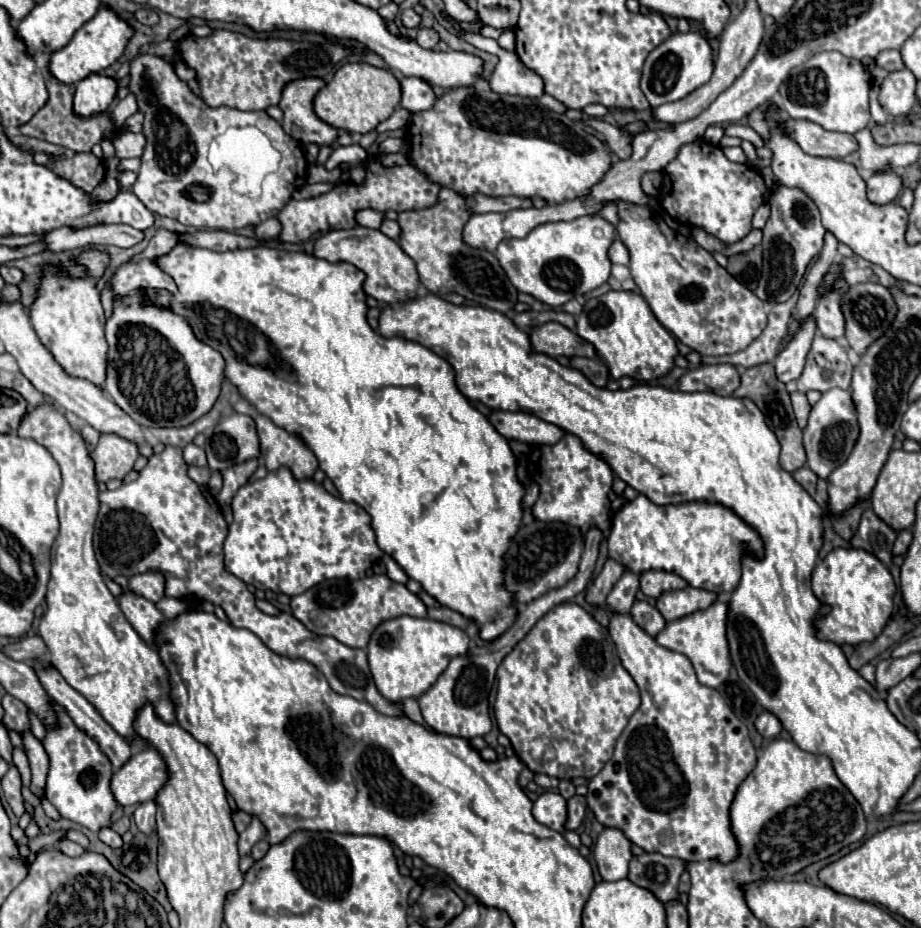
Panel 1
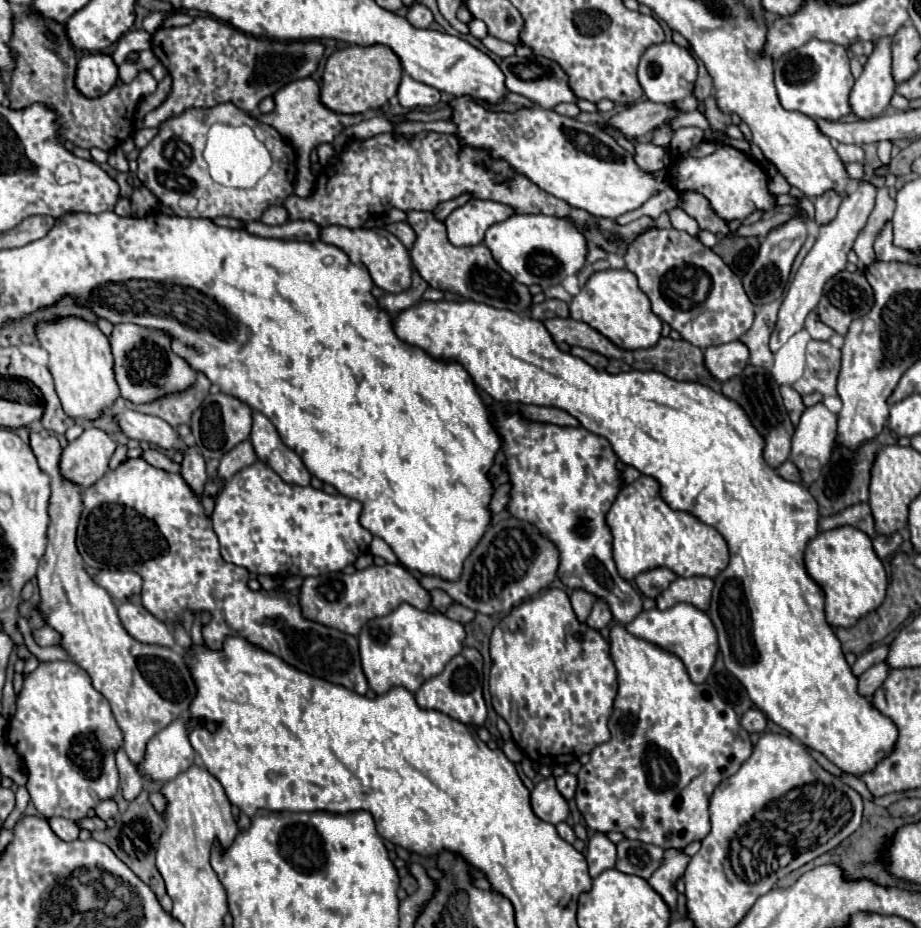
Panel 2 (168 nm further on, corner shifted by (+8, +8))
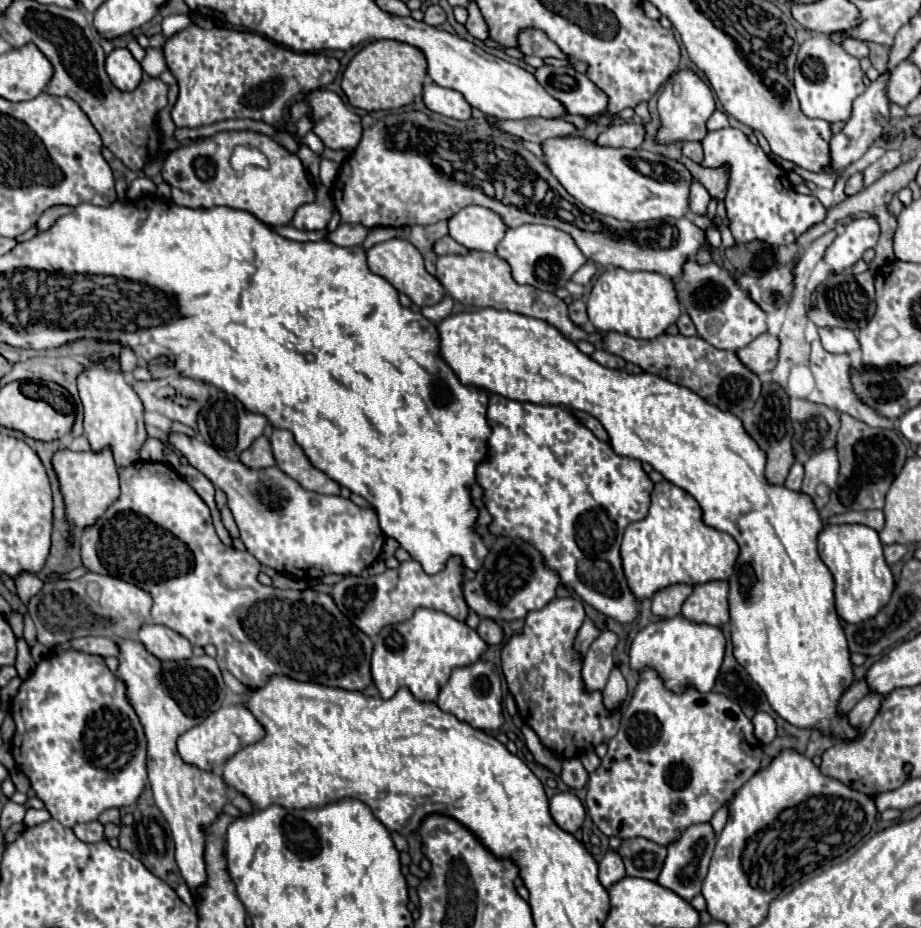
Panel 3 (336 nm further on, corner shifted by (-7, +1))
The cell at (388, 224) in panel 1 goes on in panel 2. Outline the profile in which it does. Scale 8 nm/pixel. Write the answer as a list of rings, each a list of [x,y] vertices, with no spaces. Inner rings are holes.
[[[393,222],[393,224],[387,224],[385,226],[393,236],[397,236],[407,248],[411,248],[413,240],[415,240],[415,232],[413,228],[407,224],[407,222]]]

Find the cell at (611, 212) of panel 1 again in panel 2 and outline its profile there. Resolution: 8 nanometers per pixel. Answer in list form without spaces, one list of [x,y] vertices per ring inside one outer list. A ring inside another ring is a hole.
[[[457,96],[449,102],[449,108],[453,110],[449,120],[457,126],[453,136],[457,136],[461,148],[481,148],[489,152],[493,160],[505,160],[517,174],[529,178],[541,190],[593,216],[613,220],[637,210],[667,186],[667,170],[651,178],[637,168],[629,152],[597,126],[561,116],[539,104],[517,112],[493,112],[471,96]],[[527,132],[533,136],[525,138],[523,134]]]

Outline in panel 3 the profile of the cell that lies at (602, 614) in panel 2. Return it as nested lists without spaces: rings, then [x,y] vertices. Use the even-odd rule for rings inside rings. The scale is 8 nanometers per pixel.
[[[602,631],[600,637],[592,643],[584,657],[584,667],[582,667],[582,679],[584,679],[584,689],[586,691],[602,691],[608,675],[614,667],[612,651],[618,643],[616,633],[612,631]]]

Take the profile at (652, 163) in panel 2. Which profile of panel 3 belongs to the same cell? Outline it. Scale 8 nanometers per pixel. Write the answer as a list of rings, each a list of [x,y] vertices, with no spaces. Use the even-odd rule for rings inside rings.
[[[692,141],[692,143],[684,143],[684,147],[682,147],[682,153],[684,153],[686,157],[694,159],[696,163],[702,163],[702,157],[704,157],[704,153],[702,153],[702,145],[700,145],[698,141]]]

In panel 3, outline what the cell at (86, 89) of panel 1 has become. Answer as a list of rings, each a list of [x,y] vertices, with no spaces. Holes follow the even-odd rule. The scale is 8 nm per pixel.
[[[114,49],[106,57],[106,73],[122,91],[132,91],[142,79],[142,67],[128,49]]]

